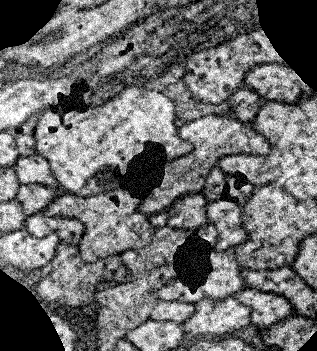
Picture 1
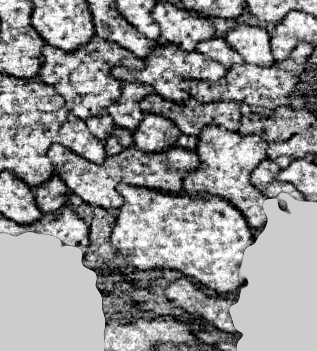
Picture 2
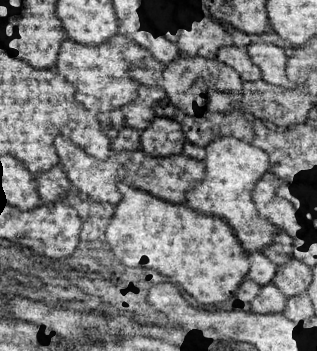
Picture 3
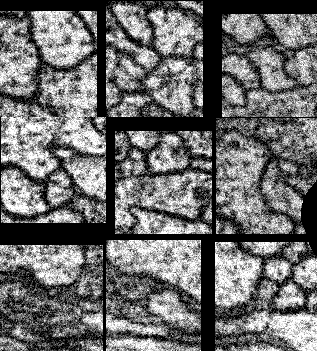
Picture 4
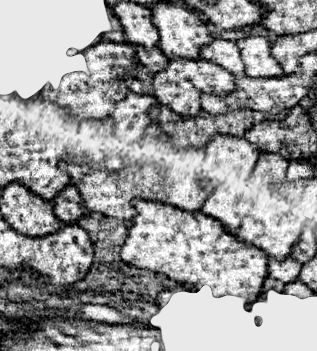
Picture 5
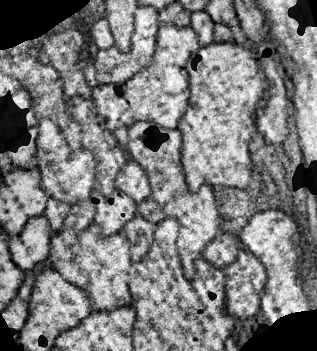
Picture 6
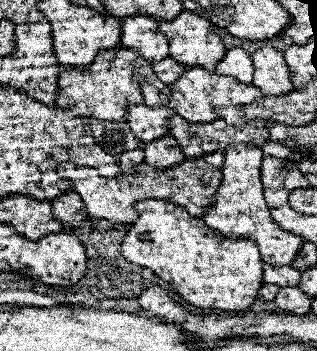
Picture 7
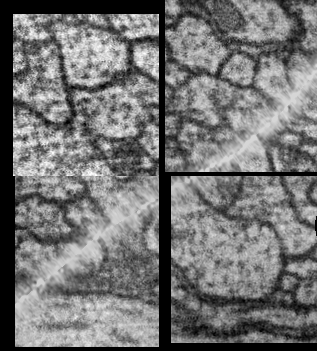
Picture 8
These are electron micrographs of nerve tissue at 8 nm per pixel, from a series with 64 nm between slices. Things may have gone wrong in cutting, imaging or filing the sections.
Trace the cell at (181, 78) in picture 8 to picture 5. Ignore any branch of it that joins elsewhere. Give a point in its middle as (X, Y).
(153, 58)

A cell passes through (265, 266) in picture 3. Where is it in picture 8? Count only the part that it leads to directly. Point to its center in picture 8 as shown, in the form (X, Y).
(303, 268)

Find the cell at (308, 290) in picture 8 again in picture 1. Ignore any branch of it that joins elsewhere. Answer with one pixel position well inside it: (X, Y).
(1, 150)

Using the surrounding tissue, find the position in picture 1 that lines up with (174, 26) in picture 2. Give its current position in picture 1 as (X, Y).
(222, 311)

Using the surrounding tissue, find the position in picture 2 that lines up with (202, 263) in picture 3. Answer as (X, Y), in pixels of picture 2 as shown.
(213, 257)

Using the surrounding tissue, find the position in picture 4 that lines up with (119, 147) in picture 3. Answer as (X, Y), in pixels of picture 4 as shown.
(125, 166)

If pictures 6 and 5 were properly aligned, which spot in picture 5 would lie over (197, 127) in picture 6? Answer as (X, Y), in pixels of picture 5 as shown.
(196, 233)

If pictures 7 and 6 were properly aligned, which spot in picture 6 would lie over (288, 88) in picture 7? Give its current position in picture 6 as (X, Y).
(29, 89)

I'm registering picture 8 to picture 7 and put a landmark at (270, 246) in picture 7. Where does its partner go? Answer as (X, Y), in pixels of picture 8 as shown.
(287, 233)

